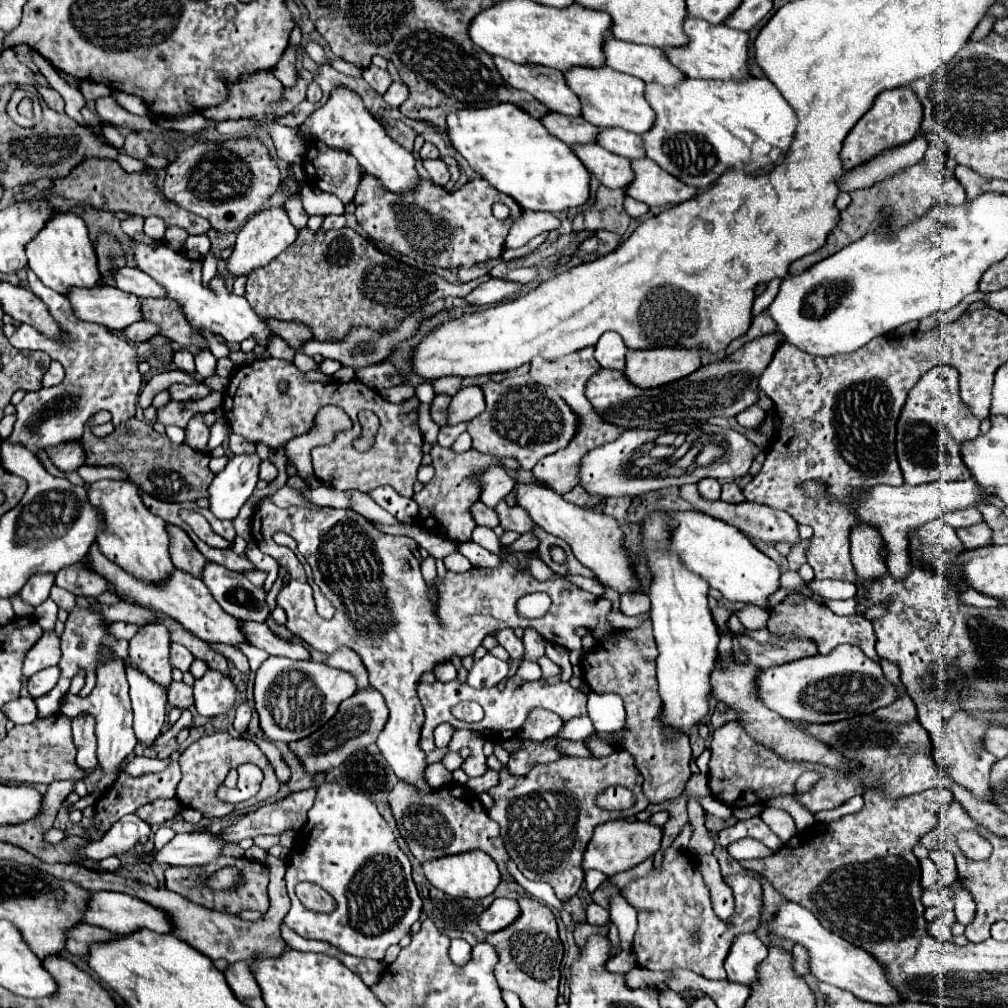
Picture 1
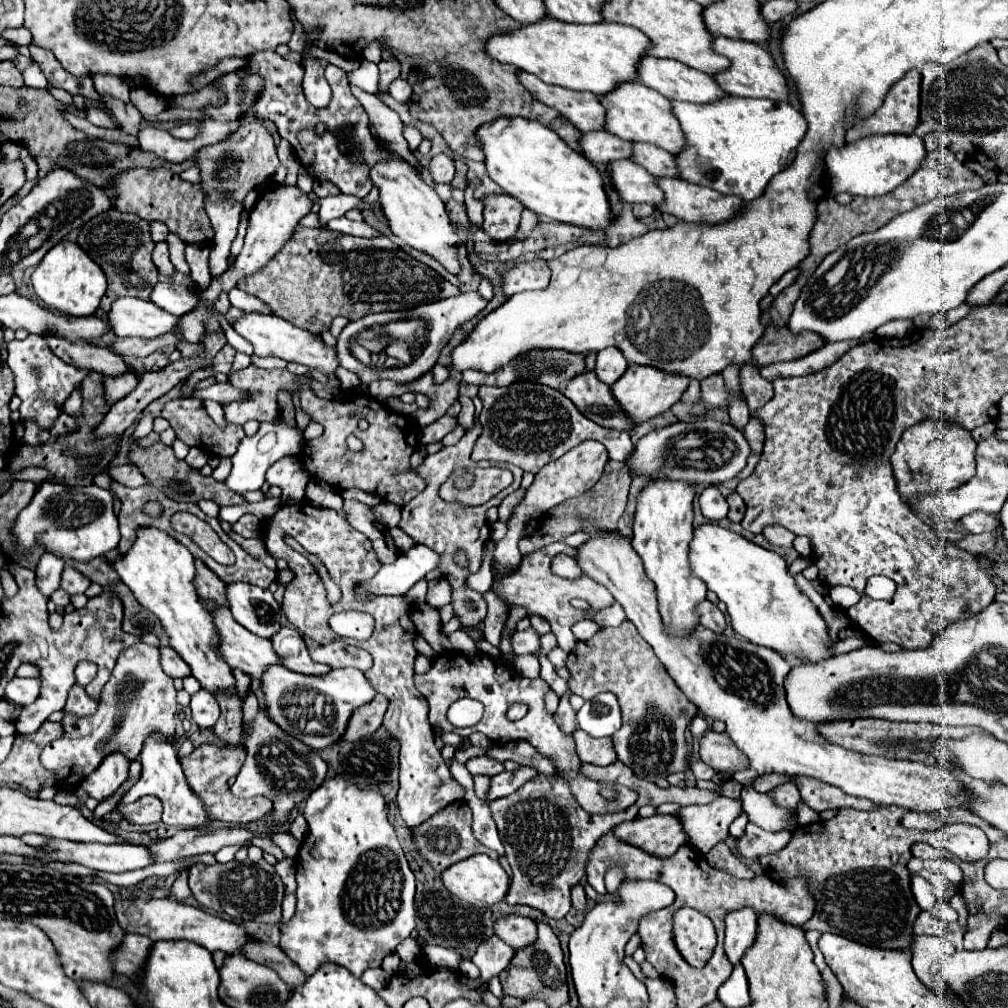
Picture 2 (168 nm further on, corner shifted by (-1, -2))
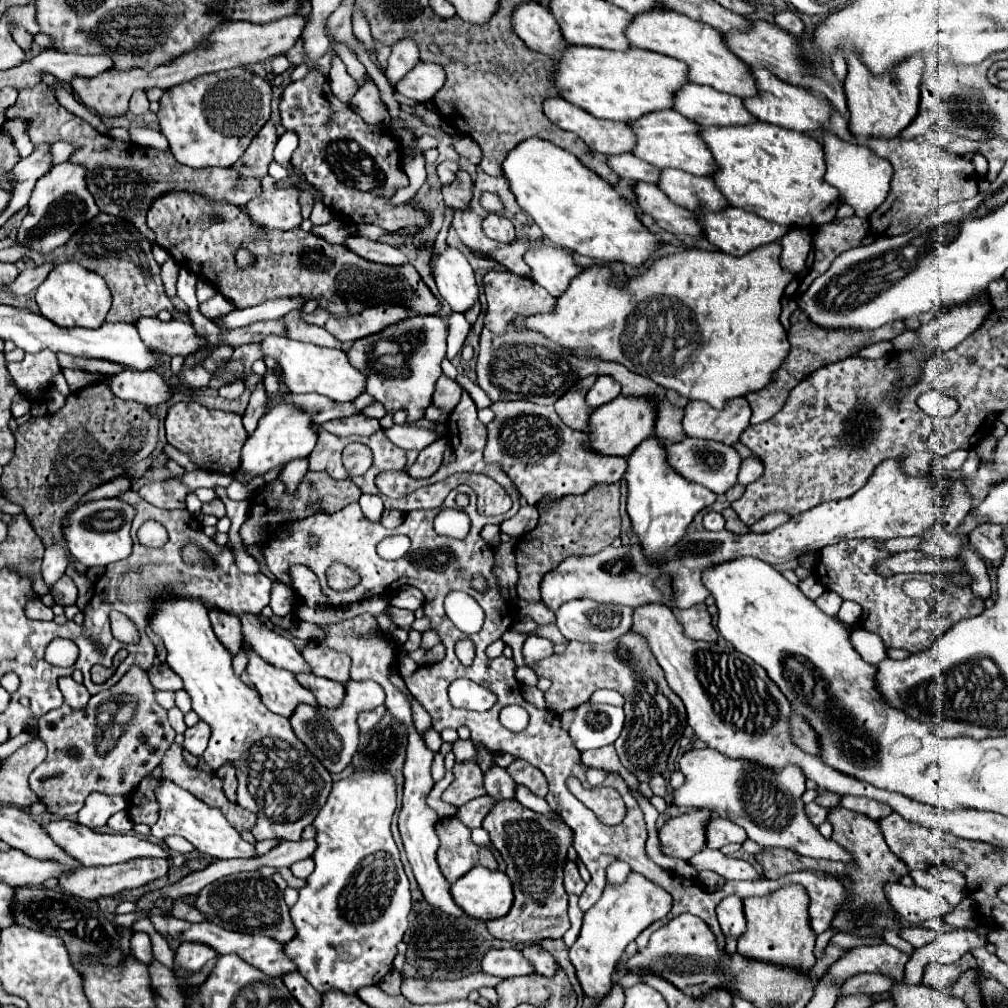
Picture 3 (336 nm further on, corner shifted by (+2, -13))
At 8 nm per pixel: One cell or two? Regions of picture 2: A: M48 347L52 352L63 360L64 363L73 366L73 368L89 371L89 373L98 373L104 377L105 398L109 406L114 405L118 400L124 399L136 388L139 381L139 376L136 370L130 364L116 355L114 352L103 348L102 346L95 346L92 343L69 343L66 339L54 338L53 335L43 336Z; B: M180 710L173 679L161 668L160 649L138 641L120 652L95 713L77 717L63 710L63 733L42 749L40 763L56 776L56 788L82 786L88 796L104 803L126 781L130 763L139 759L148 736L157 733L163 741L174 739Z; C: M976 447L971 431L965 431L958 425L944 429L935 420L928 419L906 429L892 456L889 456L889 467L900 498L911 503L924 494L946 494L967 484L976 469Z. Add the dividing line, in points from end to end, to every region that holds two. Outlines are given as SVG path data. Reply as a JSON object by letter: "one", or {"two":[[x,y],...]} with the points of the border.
{"A":{"two":[[135,373],[127,371],[121,375],[105,377]]},"B":{"two":[[130,762],[122,754],[114,752],[108,755],[79,784],[80,786]]},"C":"one"}

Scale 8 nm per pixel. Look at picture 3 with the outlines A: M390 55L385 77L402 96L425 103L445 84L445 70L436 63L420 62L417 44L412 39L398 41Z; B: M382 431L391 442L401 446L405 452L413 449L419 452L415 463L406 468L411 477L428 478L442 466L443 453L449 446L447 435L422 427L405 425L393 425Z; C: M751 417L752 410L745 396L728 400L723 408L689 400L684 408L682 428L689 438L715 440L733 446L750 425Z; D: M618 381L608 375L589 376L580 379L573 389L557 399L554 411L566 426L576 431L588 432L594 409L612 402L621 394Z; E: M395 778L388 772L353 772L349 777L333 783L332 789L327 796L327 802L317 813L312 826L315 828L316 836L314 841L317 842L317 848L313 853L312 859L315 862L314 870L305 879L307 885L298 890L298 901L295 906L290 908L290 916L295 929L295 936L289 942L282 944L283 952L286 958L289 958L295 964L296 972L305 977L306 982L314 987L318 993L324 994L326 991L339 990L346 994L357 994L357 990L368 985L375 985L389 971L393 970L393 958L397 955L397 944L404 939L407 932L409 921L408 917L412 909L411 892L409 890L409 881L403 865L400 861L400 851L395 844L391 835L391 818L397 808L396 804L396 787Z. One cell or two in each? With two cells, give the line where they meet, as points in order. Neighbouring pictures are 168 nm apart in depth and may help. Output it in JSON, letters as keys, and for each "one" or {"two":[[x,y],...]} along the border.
{"A":{"two":[[420,62],[417,62],[394,86]]},"B":{"two":[[443,435],[430,443],[418,451]]},"C":"one","D":{"two":[[596,376],[585,396],[585,401],[593,409]]},"E":"one"}

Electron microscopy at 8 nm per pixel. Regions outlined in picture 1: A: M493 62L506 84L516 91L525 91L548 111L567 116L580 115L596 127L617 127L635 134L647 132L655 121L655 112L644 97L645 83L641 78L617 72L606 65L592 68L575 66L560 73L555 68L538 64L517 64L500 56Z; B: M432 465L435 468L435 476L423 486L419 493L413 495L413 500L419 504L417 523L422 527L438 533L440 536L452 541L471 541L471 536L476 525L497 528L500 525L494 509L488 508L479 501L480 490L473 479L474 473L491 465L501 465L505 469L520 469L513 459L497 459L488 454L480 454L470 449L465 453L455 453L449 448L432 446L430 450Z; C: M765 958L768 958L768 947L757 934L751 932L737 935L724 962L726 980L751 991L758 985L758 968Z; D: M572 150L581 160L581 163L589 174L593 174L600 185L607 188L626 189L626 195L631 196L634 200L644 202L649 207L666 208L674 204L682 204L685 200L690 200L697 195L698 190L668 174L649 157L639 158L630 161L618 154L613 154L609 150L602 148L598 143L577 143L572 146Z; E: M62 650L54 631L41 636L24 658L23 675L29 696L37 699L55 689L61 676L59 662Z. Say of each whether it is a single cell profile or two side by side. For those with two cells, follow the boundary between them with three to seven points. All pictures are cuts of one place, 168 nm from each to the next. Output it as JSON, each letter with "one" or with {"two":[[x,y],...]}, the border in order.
{"A":{"two":[[564,73],[564,82],[578,99],[580,115]]},"B":{"two":[[478,501],[469,508],[470,516],[476,524]]},"C":"one","D":{"two":[[631,161],[630,170],[632,177],[626,185],[626,189]]},"E":{"two":[[57,666],[45,667],[25,679]]}}

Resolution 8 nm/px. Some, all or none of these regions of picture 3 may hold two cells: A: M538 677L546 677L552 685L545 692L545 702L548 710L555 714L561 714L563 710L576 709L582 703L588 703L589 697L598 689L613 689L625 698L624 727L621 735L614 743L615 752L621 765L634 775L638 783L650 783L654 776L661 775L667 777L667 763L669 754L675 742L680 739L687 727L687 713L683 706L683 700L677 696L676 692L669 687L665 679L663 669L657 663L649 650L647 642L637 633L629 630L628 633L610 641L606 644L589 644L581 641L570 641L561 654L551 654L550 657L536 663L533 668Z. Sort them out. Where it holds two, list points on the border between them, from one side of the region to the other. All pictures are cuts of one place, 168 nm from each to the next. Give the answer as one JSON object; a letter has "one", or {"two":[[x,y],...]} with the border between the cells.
{"A":"one"}

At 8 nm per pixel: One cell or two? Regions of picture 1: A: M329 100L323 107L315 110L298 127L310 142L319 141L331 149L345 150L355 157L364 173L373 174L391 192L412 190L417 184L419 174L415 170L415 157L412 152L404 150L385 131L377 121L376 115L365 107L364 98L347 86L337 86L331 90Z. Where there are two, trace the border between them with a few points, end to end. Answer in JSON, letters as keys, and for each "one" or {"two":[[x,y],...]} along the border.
{"A":"one"}

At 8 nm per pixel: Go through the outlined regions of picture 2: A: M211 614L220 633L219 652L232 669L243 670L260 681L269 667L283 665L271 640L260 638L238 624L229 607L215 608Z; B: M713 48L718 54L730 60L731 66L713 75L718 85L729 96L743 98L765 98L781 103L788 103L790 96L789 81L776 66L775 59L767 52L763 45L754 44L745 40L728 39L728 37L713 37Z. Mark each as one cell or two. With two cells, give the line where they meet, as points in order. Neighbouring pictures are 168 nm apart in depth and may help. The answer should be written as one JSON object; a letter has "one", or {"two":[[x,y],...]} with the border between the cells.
{"A":"one","B":"one"}

